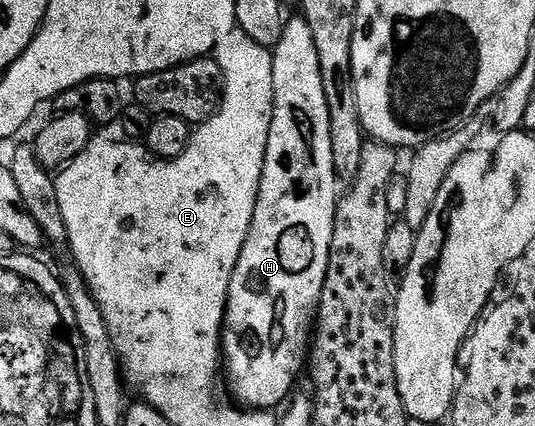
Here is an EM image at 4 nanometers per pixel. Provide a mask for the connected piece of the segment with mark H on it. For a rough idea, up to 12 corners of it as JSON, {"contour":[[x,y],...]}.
{"contour":[[315,35],[272,46],[273,118],[221,329],[276,410],[311,348],[339,200]]}

